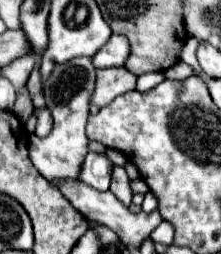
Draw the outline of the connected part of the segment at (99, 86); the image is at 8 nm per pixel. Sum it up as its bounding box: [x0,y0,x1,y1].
[91,67,137,107]

